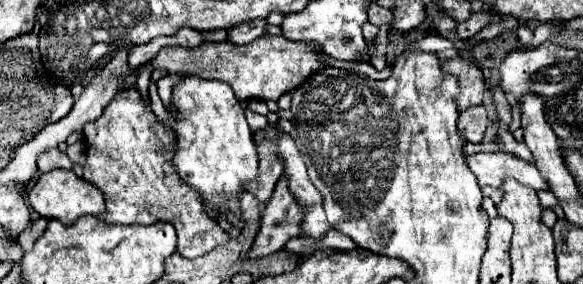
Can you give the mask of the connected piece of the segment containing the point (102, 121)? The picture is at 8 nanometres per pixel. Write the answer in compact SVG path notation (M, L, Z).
M130 88L130 92L116 92L114 100L104 108L102 116L96 122L86 124L82 130L86 142L86 164L84 164L84 180L102 190L106 198L106 212L102 220L106 224L154 224L154 222L170 222L178 232L178 254L184 258L198 258L218 244L226 244L230 240L228 232L218 226L206 212L204 204L180 176L174 166L174 134L166 130L166 126L152 114L150 106L140 100L138 88Z

